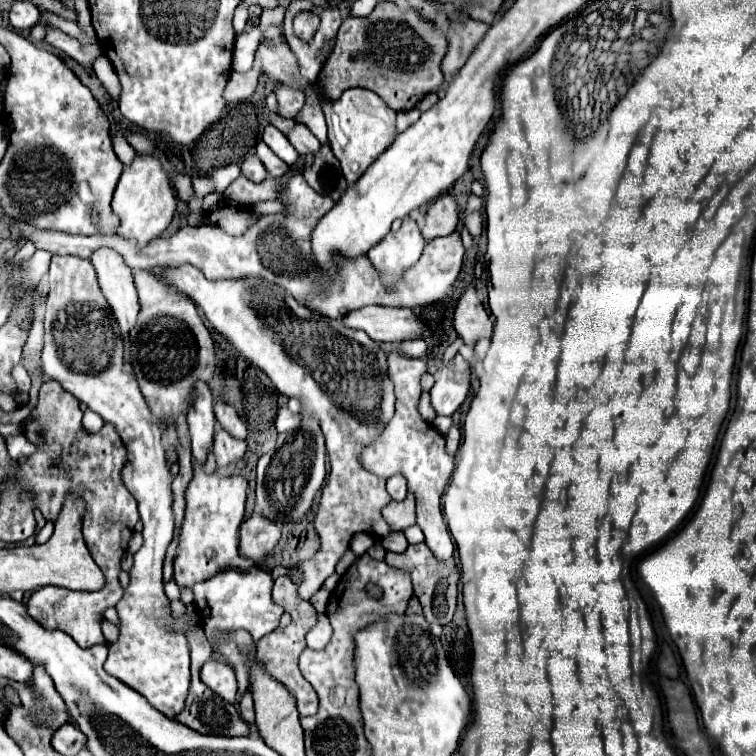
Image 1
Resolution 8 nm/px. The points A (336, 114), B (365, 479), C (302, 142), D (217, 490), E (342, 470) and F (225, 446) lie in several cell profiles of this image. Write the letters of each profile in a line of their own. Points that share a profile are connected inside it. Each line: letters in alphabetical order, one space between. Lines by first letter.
A
B E
C
D
F

